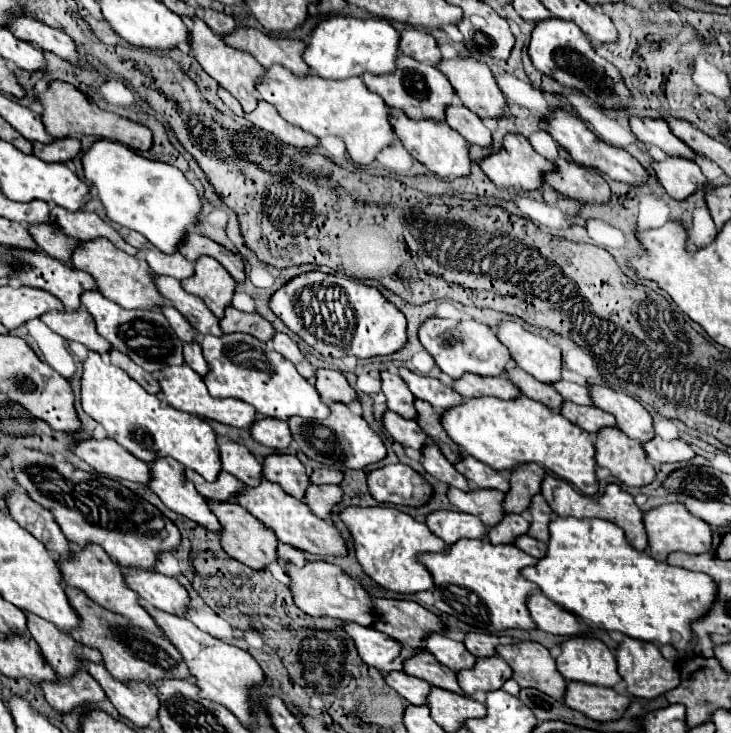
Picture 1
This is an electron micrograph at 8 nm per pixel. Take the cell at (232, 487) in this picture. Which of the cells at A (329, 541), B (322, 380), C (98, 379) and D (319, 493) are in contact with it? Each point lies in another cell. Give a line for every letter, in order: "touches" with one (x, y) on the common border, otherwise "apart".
A: touches (239, 492)
B: apart
C: touches (202, 475)
D: apart

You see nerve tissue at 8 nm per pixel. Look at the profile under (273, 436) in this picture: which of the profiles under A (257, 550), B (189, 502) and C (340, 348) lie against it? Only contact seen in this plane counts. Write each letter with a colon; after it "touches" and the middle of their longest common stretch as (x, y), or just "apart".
A: apart
B: apart
C: apart

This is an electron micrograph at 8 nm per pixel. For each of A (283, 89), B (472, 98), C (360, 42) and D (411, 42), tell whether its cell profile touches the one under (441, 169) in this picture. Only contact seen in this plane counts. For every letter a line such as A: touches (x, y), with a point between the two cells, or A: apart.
A: touches (391, 125)
B: apart
C: apart
D: apart

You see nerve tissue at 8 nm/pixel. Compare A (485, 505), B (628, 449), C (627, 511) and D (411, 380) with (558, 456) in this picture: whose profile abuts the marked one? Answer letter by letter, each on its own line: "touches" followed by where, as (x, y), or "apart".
A: apart
B: touches (594, 450)
C: touches (573, 486)
D: touches (451, 406)

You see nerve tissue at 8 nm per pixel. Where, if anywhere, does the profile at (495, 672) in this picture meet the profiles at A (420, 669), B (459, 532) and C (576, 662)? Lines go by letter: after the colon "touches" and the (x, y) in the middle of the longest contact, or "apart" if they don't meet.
A: touches (459, 684)
B: apart
C: apart

